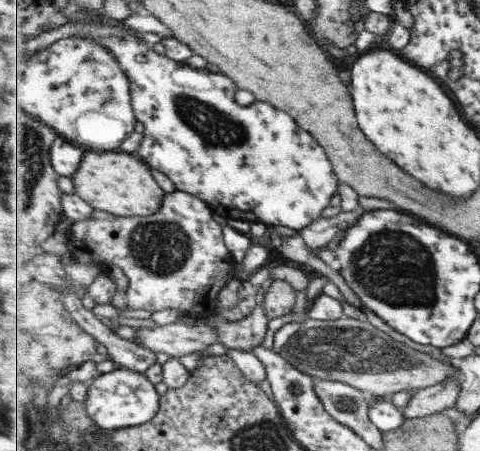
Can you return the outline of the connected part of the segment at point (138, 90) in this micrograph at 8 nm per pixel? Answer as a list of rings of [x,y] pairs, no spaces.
[[[78,32],[73,36],[80,39],[89,39],[97,43],[100,47],[106,48],[121,62],[121,68],[125,70],[132,86],[134,111],[136,111],[138,120],[144,124],[142,142],[135,154],[146,161],[150,168],[168,175],[172,182],[176,184],[178,191],[184,191],[205,200],[218,215],[226,219],[262,222],[265,225],[276,224],[276,226],[286,226],[297,232],[318,220],[322,216],[322,210],[332,205],[334,195],[337,194],[338,190],[338,178],[333,169],[333,161],[329,159],[325,149],[316,140],[313,133],[303,129],[294,120],[294,117],[290,116],[290,113],[284,112],[276,105],[268,104],[266,101],[255,100],[247,106],[241,106],[241,103],[237,100],[237,94],[240,90],[229,77],[226,77],[223,73],[214,74],[214,72],[209,72],[206,69],[192,68],[192,66],[172,60],[168,56],[158,54],[158,52],[152,50],[152,46],[146,44],[142,38],[138,38],[134,34],[114,34],[114,36],[112,34],[110,36],[100,36],[98,34],[96,36],[96,34],[90,34],[90,32],[88,34]]]

